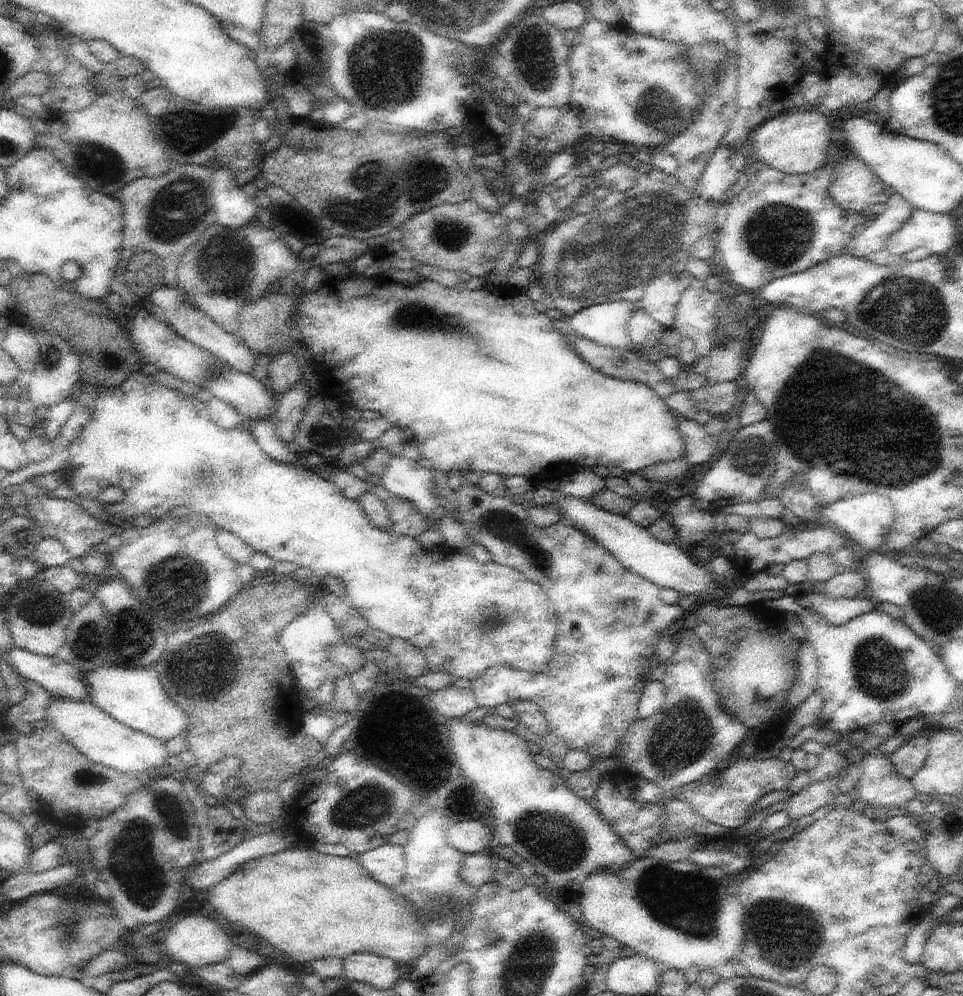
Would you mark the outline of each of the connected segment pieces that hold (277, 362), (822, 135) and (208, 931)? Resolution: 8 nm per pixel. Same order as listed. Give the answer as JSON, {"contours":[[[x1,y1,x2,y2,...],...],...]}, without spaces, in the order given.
{"contours":[[[288,351,271,359,267,375,270,386,282,396,302,379,303,374,294,352]],[[787,110,761,124,753,133,751,141,757,148,759,159,775,169,789,175,806,174,824,166,828,156,830,144,830,120,826,115,808,110,793,112]],[[188,915,172,926,164,940,167,950,175,961,188,968,197,969,206,965,226,961,233,947,229,928,220,926,216,921,203,915]]]}

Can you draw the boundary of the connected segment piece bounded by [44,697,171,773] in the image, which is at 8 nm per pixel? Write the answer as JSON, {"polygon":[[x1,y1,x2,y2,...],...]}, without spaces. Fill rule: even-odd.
{"polygon":[[51,697,44,719,93,763,105,764,123,773,143,773,156,767,162,768,171,754,166,749,165,742,122,724,92,700,75,701]]}

